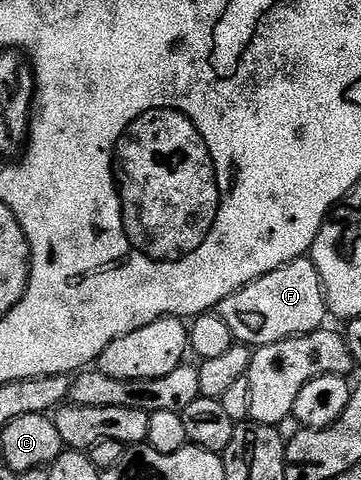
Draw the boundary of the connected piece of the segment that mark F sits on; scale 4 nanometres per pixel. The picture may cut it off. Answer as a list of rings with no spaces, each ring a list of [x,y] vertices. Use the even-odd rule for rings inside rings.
[[[306,256],[292,260],[288,265],[240,288],[240,292],[228,296],[216,307],[216,313],[224,324],[228,324],[228,332],[232,332],[235,343],[251,348],[321,330],[325,323],[322,321],[328,318],[322,281],[313,262]]]

